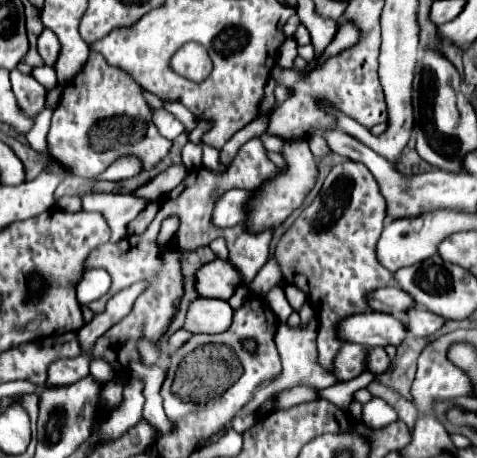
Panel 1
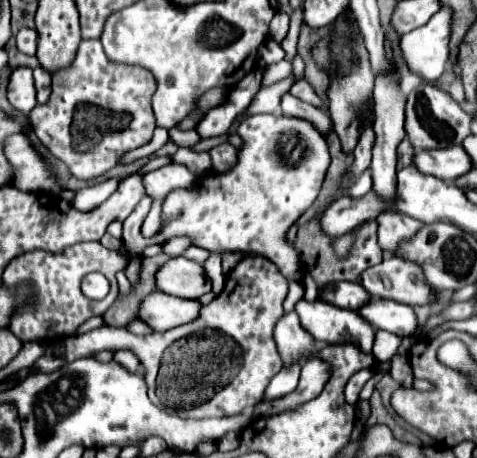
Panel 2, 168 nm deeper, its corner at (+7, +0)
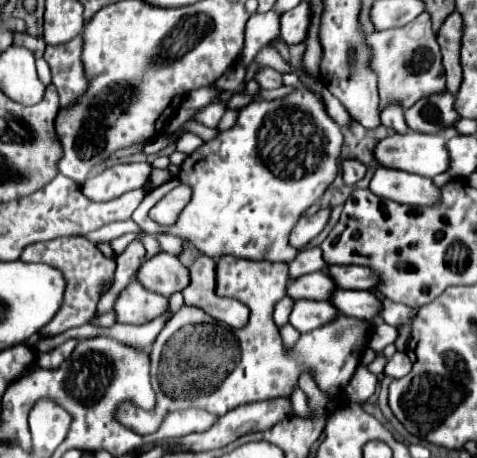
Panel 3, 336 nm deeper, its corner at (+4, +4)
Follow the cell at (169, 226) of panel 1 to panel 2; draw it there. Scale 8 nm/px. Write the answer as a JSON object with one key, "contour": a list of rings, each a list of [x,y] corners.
{"contour":[[[258,114],[242,120],[238,124],[238,136],[242,138],[242,146],[236,152],[236,164],[226,172],[208,170],[200,178],[196,178],[192,190],[174,190],[164,200],[164,216],[168,218],[168,226],[154,238],[144,238],[140,226],[152,206],[152,198],[144,196],[134,212],[124,220],[124,248],[134,256],[140,256],[142,250],[150,244],[162,244],[176,236],[190,238],[192,246],[204,248],[208,252],[242,252],[242,254],[260,254],[274,262],[280,272],[288,280],[300,278],[300,254],[292,240],[288,240],[288,230],[292,224],[312,206],[316,196],[320,194],[326,170],[330,166],[330,152],[326,144],[326,136],[320,134],[310,122],[288,116],[274,114]]]}

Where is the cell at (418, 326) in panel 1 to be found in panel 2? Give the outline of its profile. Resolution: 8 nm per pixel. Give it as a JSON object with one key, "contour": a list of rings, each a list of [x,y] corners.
{"contour":[[[370,298],[364,306],[360,306],[358,312],[366,322],[372,324],[372,328],[388,330],[398,336],[410,336],[418,328],[412,308],[388,298]]]}

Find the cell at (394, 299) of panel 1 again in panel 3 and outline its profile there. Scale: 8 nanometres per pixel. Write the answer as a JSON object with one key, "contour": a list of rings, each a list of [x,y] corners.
{"contour":[[[319,270],[315,274],[307,274],[303,278],[291,280],[287,294],[295,300],[299,298],[309,298],[309,300],[331,300],[333,292],[337,290],[337,284],[333,282],[333,278]]]}

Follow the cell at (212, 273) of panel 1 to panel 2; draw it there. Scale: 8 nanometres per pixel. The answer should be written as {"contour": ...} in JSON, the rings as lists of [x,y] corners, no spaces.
{"contour":[[[182,256],[170,258],[156,270],[156,286],[170,296],[188,300],[196,300],[210,292],[210,280],[206,278],[202,266]]]}

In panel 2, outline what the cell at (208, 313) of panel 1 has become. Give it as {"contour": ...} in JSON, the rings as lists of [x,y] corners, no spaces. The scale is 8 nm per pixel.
{"contour":[[[154,290],[142,300],[138,308],[138,320],[148,324],[152,330],[164,332],[174,326],[192,322],[194,318],[198,318],[198,312],[200,304],[196,300],[184,300]]]}

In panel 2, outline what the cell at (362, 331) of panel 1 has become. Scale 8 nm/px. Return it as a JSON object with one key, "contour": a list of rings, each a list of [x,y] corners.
{"contour":[[[322,300],[296,304],[300,324],[318,342],[356,342],[364,352],[372,350],[374,328],[354,310],[344,310]]]}

